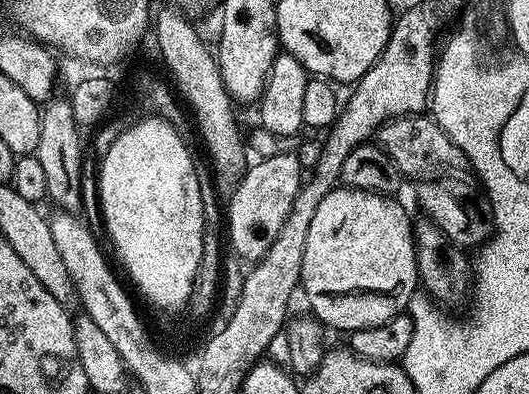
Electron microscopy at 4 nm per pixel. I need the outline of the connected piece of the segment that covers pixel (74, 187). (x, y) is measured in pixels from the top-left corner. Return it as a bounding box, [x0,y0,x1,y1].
[35,98,82,213]

